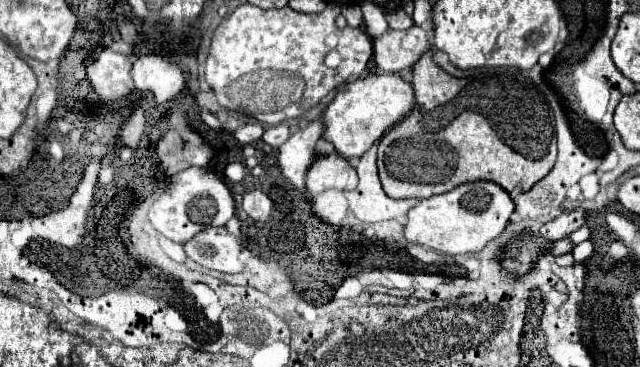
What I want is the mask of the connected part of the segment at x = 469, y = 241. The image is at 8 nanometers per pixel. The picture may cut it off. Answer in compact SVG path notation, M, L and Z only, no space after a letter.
M471 182L453 188L447 194L439 194L421 200L409 210L405 224L407 242L443 252L443 254L467 254L481 252L489 240L495 240L507 226L513 214L513 200L509 194L493 182Z

